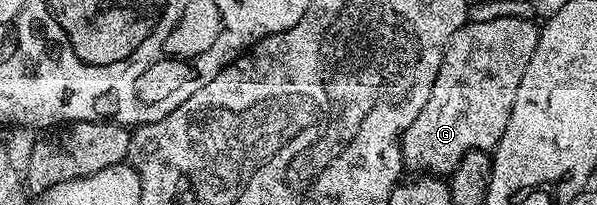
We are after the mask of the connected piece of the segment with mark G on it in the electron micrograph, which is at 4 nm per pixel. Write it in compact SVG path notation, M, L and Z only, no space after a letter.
M487 18L484 22L468 21L466 26L455 33L451 43L447 45L443 63L437 72L429 104L425 104L421 116L417 116L401 142L403 160L410 169L412 166L419 170L415 172L430 171L435 176L447 176L457 168L465 152L494 151L509 124L513 100L517 100L517 87L521 85L521 76L525 76L525 68L529 68L529 60L533 60L539 31L540 27L534 26L527 18Z

